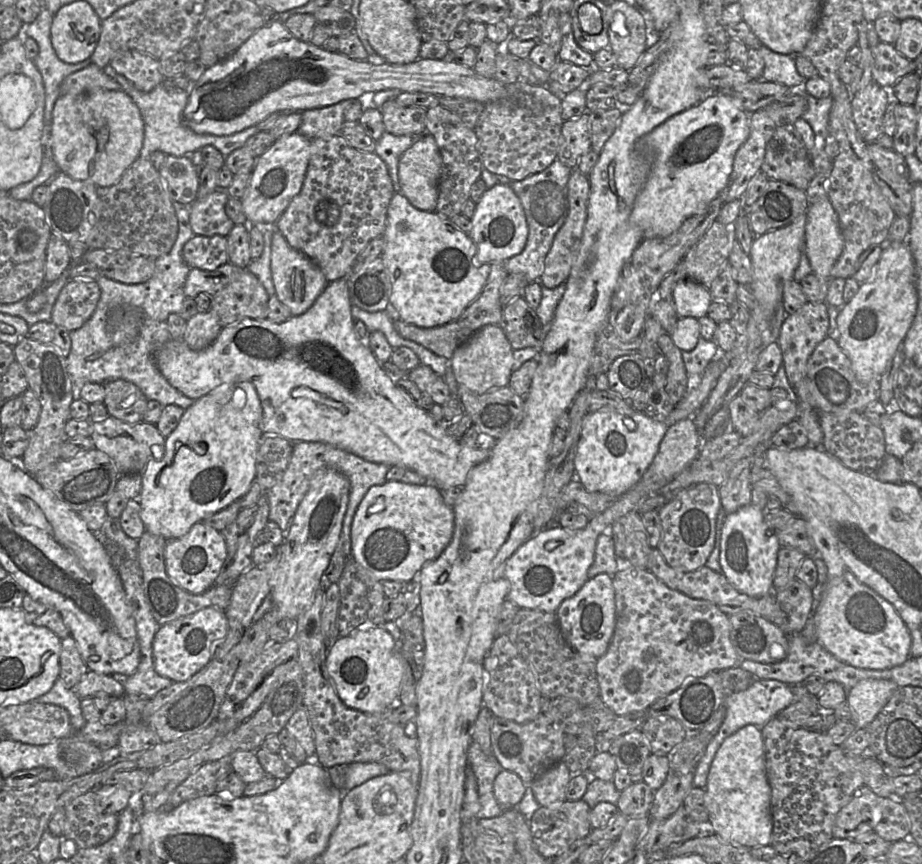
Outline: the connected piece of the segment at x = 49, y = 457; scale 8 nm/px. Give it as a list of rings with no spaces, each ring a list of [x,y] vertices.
[[[24,337],[13,347],[13,351],[16,361],[25,373],[28,382],[27,388],[34,392],[40,403],[37,424],[29,432],[28,446],[22,456],[24,470],[34,476],[60,459],[62,443],[67,440],[65,424],[71,418],[72,381],[67,371],[66,358],[52,343],[43,344]]]

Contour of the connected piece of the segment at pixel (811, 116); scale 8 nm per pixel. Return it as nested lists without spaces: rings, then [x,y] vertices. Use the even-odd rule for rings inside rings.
[[[805,83],[790,87],[791,94],[803,95],[808,100],[808,108],[802,117],[810,124],[815,135],[823,136],[823,140],[829,133],[829,116],[832,107],[832,97],[815,98],[805,88]]]

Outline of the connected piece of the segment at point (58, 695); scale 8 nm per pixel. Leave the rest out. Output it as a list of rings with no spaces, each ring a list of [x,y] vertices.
[[[59,677],[46,694],[34,701],[54,704],[66,709],[70,715],[71,725],[75,732],[79,732],[86,724],[86,720],[82,715],[81,700],[74,689],[66,687],[64,681]]]

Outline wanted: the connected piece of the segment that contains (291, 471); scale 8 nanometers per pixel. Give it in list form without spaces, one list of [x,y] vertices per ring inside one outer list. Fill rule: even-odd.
[[[294,442],[292,457],[282,479],[273,488],[264,490],[267,494],[270,506],[268,519],[277,523],[284,534],[288,533],[297,508],[309,490],[310,482],[315,473],[321,469],[333,469],[343,474],[350,483],[349,502],[338,544],[324,573],[331,583],[338,583],[347,561],[352,557],[351,528],[356,511],[362,499],[372,486],[382,485],[387,481],[386,475],[390,467],[391,466],[387,464],[367,461],[358,455],[327,443]]]

